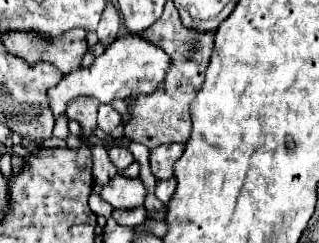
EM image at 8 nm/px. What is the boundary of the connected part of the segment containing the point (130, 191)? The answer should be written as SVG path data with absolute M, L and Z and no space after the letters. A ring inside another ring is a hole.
M115 176L107 186L101 190L101 198L111 204L117 210L127 210L127 208L137 208L143 206L145 200L145 186L139 178L125 178L125 176Z

